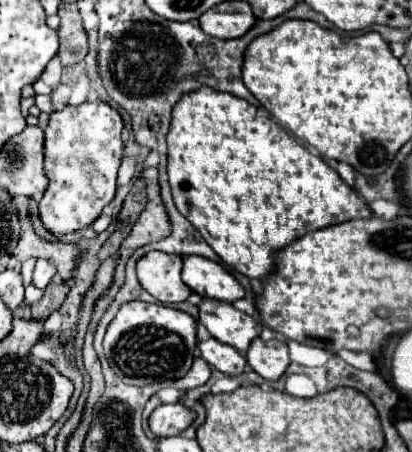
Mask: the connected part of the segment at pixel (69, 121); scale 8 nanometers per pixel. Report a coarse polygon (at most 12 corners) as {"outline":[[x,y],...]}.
{"outline":[[100,99],[50,115],[40,219],[88,227],[114,199],[120,113]]}

